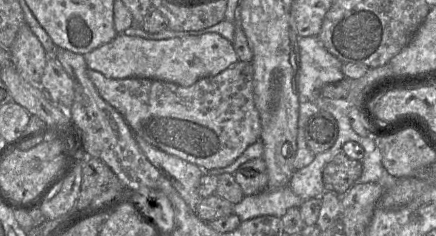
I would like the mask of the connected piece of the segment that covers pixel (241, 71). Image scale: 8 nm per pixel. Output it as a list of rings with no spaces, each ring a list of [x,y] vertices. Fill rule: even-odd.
[[[238,61],[216,76],[200,79],[189,87],[155,79],[108,78],[90,68],[87,69],[87,74],[99,95],[124,117],[135,136],[202,170],[230,165],[248,146],[260,140],[261,121],[254,104],[254,71],[251,62]]]

